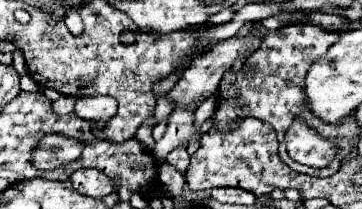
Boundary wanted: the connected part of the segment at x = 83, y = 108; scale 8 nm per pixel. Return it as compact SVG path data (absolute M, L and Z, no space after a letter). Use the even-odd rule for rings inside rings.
M80 98L76 100L74 114L94 124L102 124L116 114L116 108L118 102L114 98Z

